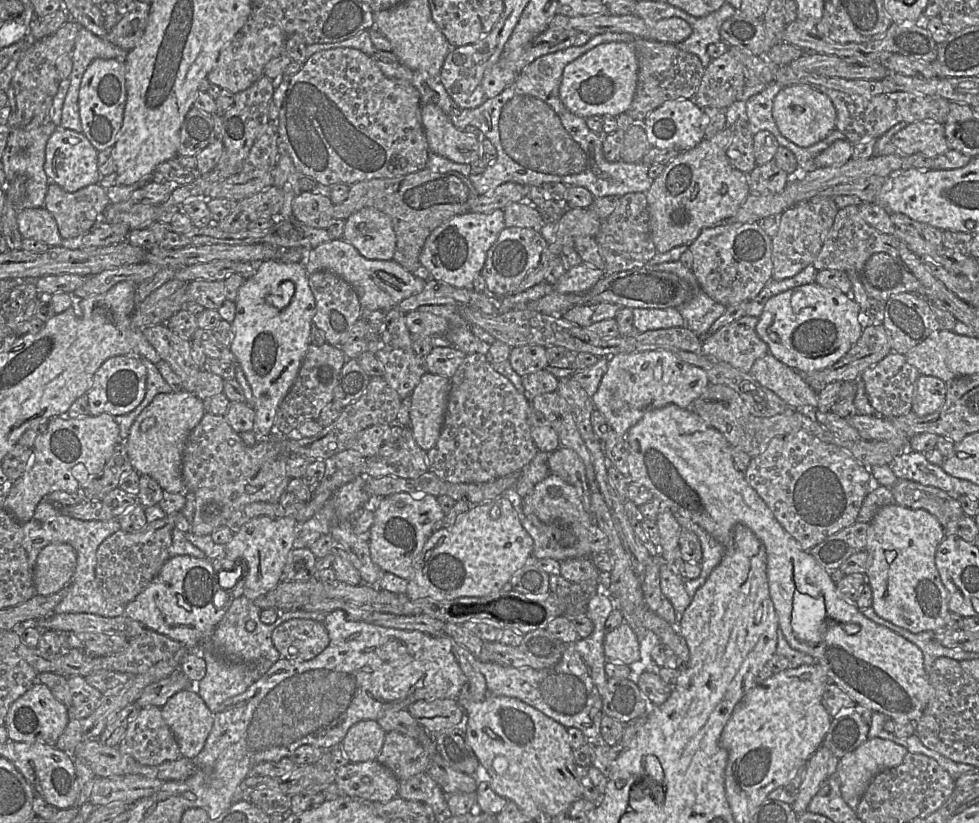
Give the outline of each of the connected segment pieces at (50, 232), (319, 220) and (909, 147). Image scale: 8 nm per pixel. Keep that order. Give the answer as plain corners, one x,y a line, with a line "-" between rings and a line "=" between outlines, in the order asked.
44,207
19,210
17,224
22,238
42,241
49,247
62,245
71,250
82,248
82,236
62,239
54,217
=
305,191
292,203
293,216
300,222
315,228
327,228
333,219
333,207
329,196
=
931,121
906,124
893,136
891,143
902,156
923,154
936,158
949,149
944,126

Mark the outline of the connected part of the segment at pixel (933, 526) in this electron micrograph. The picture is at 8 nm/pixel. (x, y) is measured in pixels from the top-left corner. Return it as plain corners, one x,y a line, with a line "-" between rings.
892,503
874,515
867,537
869,566
865,575
872,588
875,612
912,633
946,627
948,591
935,564
937,547
946,536
938,519
926,510

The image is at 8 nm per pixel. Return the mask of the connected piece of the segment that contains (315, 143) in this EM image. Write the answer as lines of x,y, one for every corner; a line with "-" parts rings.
339,47
318,51
309,57
302,69
291,78
282,80
281,77
276,77
272,82
272,102
279,110
279,116
277,117
279,137
285,143
286,151
297,170
315,179
319,185
331,186
341,183
352,185
356,182
377,178
395,178
417,172
426,167
429,148
421,122
420,108
422,104
417,89
405,80
385,76
374,61
360,50

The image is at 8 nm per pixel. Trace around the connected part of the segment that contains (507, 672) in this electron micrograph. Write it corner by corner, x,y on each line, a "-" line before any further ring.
598,592
589,602
586,612
594,623
593,632
584,639
569,643
562,659
553,667
536,670
501,666
491,662
479,662
479,670
485,677
488,696
506,696
519,699
536,708
565,728
578,728
587,742
604,742
601,736
601,720
604,716
603,702
608,677
605,664
604,639
606,621
614,609
608,592

